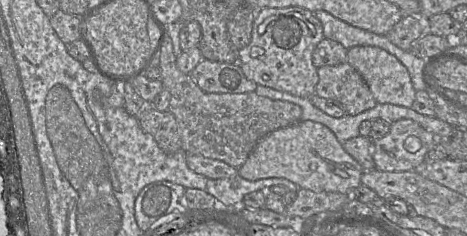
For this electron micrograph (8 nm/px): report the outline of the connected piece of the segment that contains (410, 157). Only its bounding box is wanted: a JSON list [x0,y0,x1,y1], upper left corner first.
[373,120,436,172]

